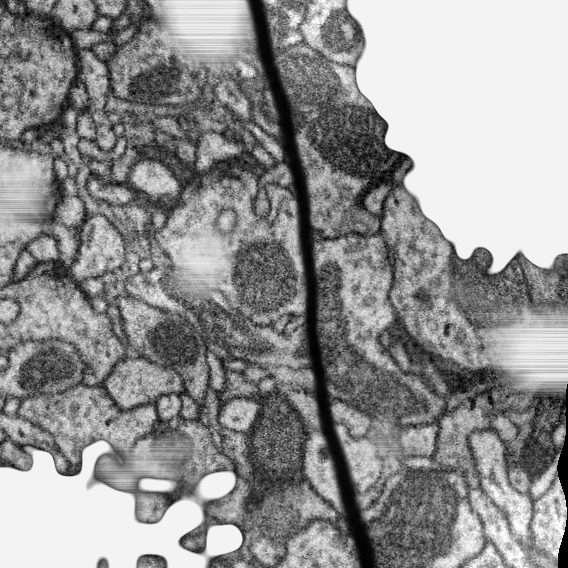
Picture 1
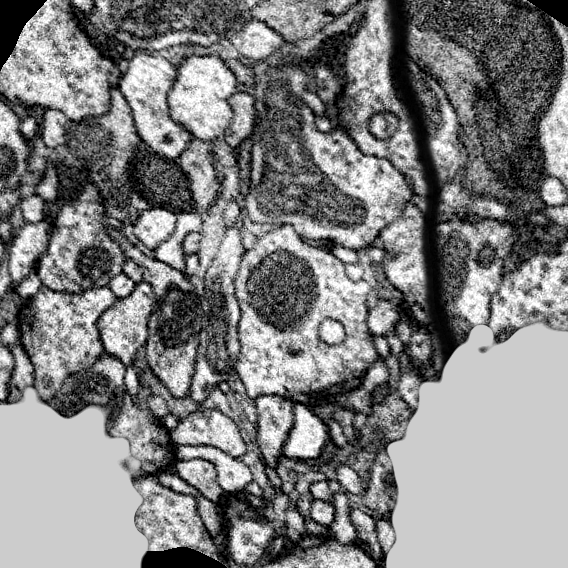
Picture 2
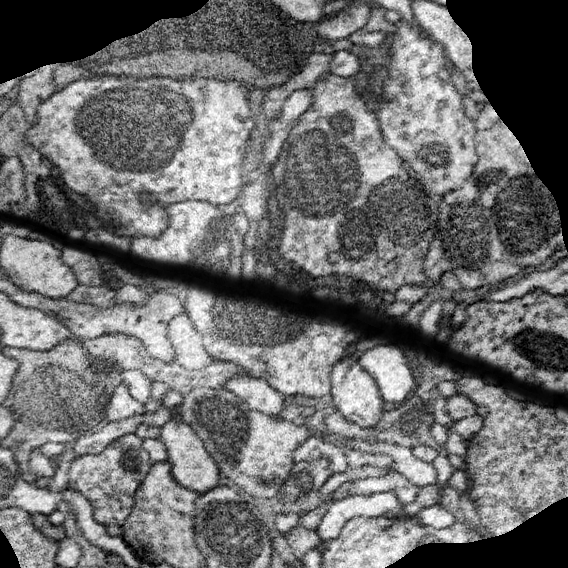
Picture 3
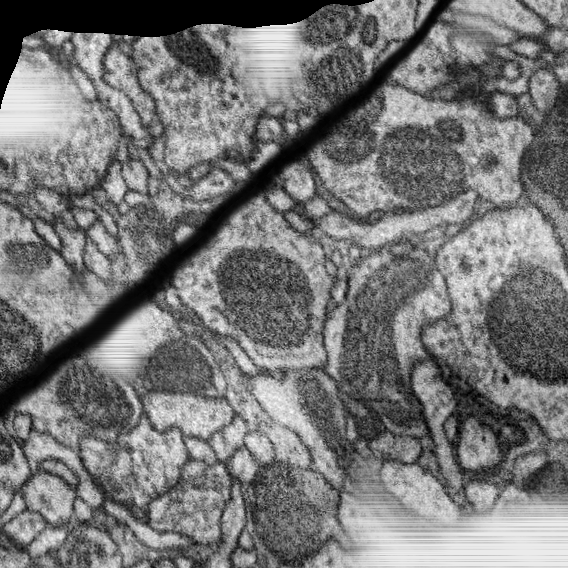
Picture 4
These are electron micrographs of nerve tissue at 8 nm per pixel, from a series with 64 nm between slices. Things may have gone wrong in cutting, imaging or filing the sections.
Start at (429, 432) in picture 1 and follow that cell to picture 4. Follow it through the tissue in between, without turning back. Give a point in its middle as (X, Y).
(483, 495)

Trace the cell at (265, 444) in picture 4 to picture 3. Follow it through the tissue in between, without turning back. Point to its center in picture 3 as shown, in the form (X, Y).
(139, 385)

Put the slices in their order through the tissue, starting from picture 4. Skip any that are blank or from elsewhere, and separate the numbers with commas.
4, 3, 2, 1

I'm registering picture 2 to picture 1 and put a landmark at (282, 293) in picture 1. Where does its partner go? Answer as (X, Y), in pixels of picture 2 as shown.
(281, 261)

